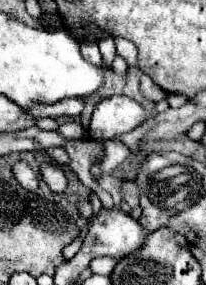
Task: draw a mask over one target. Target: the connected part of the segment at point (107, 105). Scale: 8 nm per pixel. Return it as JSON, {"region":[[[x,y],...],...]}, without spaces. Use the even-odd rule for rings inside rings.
{"region":[[[111,96],[99,102],[93,110],[89,136],[95,140],[111,140],[137,128],[147,118],[147,112],[127,96]]]}

